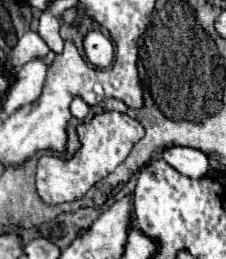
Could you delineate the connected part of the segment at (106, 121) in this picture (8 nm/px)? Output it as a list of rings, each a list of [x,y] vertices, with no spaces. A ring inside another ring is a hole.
[[[119,112],[95,114],[93,120],[81,124],[77,132],[81,140],[81,150],[71,160],[61,160],[59,156],[51,156],[51,154],[43,154],[39,158],[37,176],[35,176],[37,194],[47,204],[63,204],[81,198],[95,182],[99,182],[111,170],[115,170],[127,158],[135,142],[139,142],[139,138],[143,138],[145,134],[143,126],[137,120]]]

